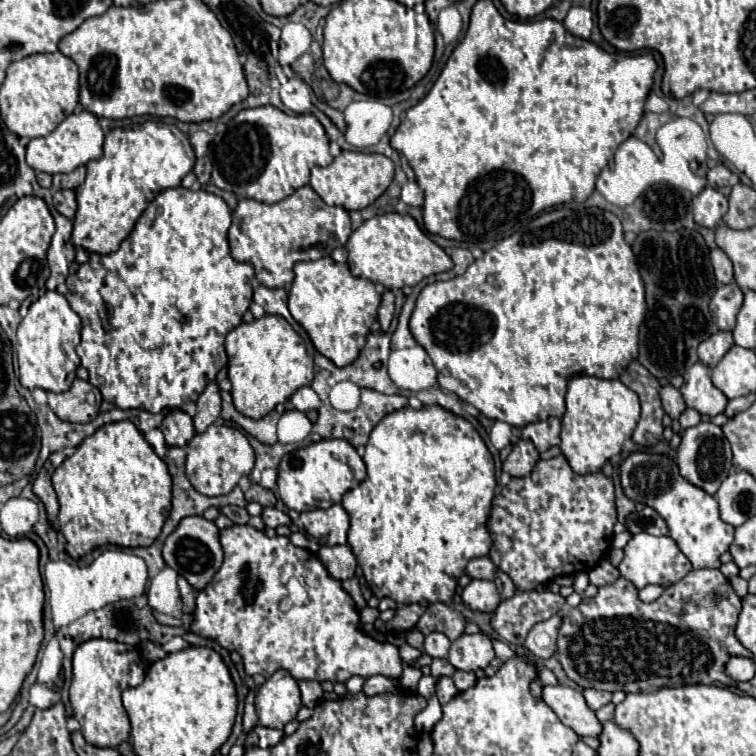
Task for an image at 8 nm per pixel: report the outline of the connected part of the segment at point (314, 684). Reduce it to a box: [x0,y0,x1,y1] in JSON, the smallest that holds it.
[299,681,323,709]

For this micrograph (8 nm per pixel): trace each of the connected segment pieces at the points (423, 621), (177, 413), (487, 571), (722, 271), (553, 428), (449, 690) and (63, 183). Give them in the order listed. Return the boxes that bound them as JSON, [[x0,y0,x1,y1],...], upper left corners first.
[[417,603,467,641],[159,409,195,447],[467,557,495,581],[711,249,733,283],[521,417,561,453],[437,677,457,705],[53,166,86,189]]

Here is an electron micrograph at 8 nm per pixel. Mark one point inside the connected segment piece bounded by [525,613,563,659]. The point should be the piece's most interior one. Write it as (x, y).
(541, 641)

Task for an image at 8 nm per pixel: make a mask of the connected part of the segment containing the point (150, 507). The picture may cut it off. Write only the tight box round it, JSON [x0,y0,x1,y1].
[53,421,171,559]

